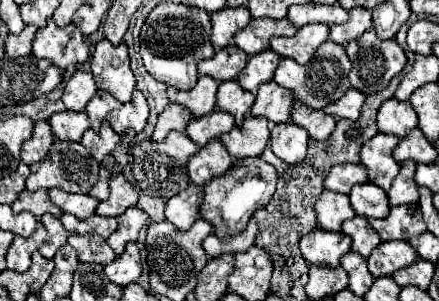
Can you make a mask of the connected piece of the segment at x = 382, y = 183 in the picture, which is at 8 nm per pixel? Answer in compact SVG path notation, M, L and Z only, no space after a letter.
M376 133L360 149L360 163L368 169L368 179L384 191L390 189L392 179L400 171L400 165L392 157L392 149L398 145L398 141L400 139L396 135Z

